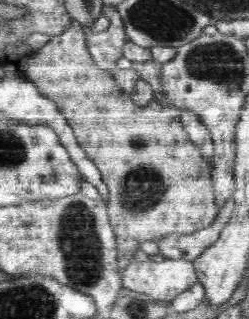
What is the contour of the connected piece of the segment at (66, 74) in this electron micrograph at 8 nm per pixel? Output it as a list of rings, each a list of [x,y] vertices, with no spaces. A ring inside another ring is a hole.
[[[75,21],[71,28],[57,36],[49,37],[41,48],[31,52],[26,59],[25,75],[37,85],[37,90],[53,102],[58,113],[73,130],[85,154],[101,171],[103,181],[111,190],[107,204],[109,220],[117,235],[119,271],[127,264],[137,249],[137,244],[170,232],[186,232],[209,228],[218,219],[220,208],[215,202],[213,184],[209,178],[210,163],[201,160],[201,153],[189,140],[180,122],[177,107],[160,104],[153,99],[147,106],[139,107],[130,95],[122,92],[113,76],[114,70],[103,69],[91,58],[84,41],[84,29]]]

